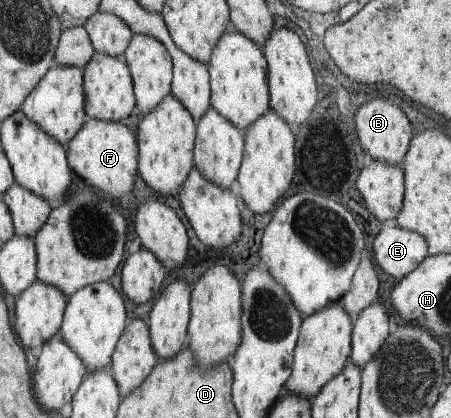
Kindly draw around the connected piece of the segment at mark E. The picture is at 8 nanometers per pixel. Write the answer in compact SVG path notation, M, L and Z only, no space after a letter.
M395 223L383 226L372 246L378 268L396 281L417 269L429 256L426 239L421 234L404 230Z

